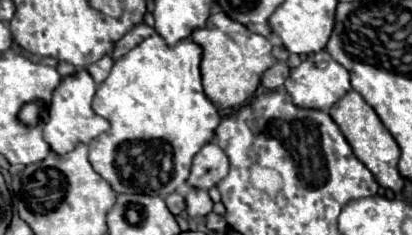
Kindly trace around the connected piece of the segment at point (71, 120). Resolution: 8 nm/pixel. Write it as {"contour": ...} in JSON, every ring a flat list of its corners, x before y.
{"contour":[[87,70,79,72,77,76,65,76,61,86,55,90,53,100,49,104,49,122,43,128,43,138,57,154,71,152,77,144,89,144,95,136,109,130,109,122,97,116,91,108,91,100,95,96,95,82,87,74]]}

